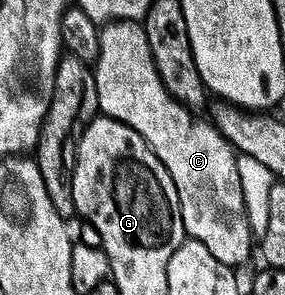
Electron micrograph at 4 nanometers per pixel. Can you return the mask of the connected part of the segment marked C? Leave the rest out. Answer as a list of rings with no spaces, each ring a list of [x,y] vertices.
[[[113,19],[109,23],[101,25],[99,31],[99,56],[93,65],[94,77],[96,78],[96,90],[98,91],[98,111],[103,116],[110,116],[114,120],[119,120],[128,125],[132,130],[136,130],[148,142],[148,146],[156,154],[156,158],[160,158],[160,162],[164,162],[164,166],[168,170],[168,174],[172,178],[172,182],[176,186],[176,194],[180,198],[180,210],[182,211],[182,221],[186,227],[186,235],[191,240],[199,240],[208,248],[209,253],[220,262],[229,266],[237,266],[242,264],[250,256],[250,240],[252,241],[252,233],[249,226],[249,219],[246,217],[246,207],[244,206],[244,194],[240,190],[240,174],[236,170],[236,162],[238,156],[233,148],[222,135],[214,127],[209,119],[197,120],[195,113],[180,101],[174,99],[170,95],[170,91],[164,86],[164,82],[160,78],[160,74],[154,65],[152,58],[152,50],[148,46],[148,38],[146,37],[145,27],[141,23],[133,20]]]

